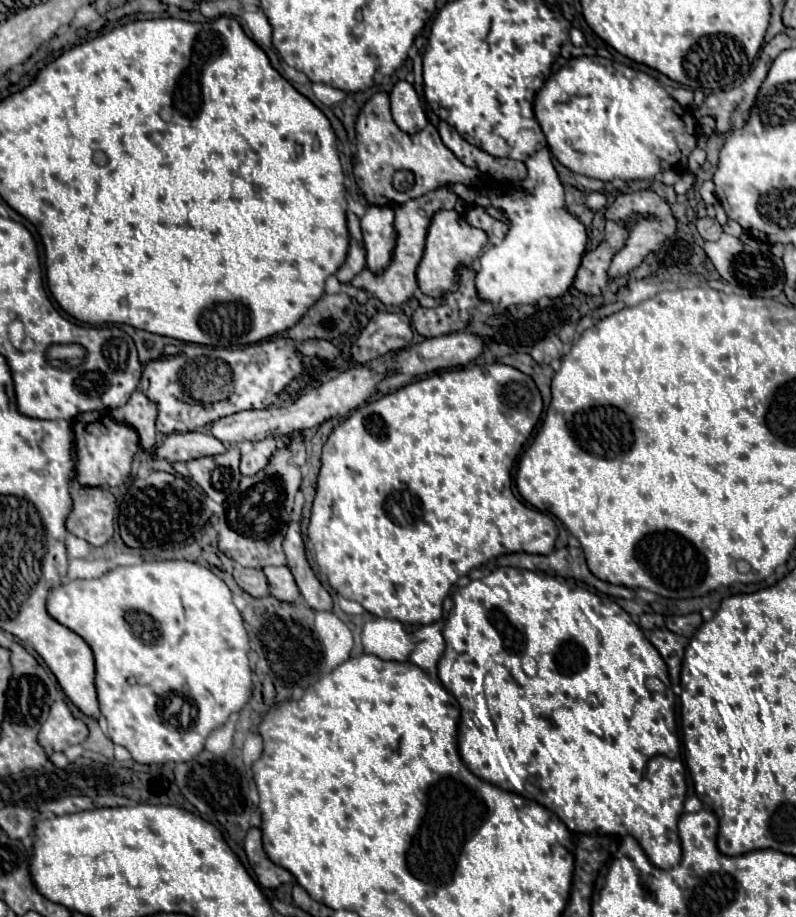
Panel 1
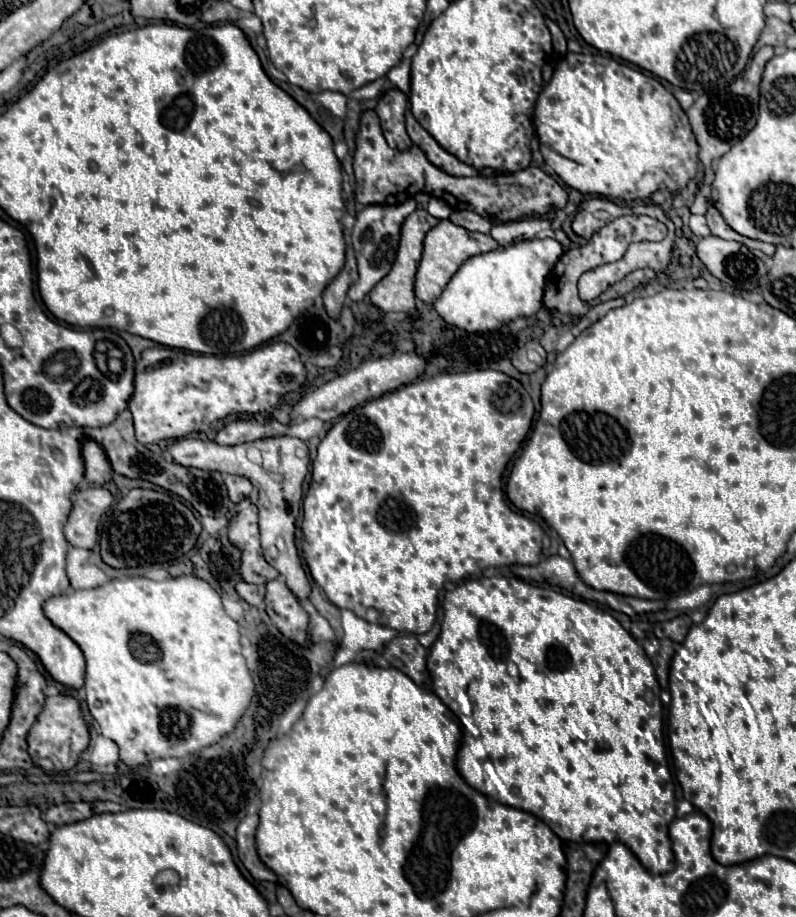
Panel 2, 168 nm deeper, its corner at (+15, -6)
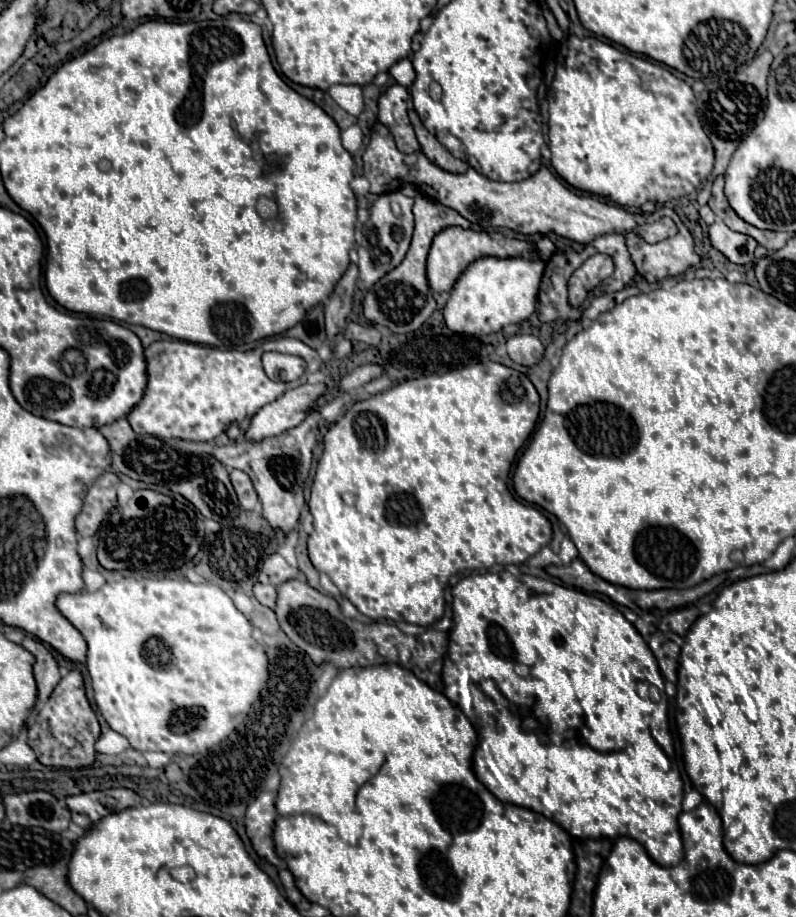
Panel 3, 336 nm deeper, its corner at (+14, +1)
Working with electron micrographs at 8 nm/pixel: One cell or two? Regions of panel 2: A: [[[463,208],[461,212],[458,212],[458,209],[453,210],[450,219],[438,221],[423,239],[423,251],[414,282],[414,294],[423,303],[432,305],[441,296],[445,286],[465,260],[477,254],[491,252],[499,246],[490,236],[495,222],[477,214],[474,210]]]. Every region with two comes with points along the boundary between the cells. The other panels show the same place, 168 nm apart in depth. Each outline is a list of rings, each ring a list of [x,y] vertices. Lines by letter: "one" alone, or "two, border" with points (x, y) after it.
A: two, border (449, 219), (471, 231), (478, 231), (489, 235)

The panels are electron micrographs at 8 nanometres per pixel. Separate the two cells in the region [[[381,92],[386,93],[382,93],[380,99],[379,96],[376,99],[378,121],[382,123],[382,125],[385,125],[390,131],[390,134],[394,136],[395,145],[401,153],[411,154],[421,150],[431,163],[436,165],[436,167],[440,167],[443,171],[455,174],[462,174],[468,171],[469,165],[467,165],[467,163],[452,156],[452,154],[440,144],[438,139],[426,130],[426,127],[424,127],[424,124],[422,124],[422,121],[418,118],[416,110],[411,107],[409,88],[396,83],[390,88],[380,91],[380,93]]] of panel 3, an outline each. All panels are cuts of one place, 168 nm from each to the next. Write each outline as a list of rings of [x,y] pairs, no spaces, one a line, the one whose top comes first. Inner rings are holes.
[[[396,83],[381,92],[386,93],[376,99],[379,123],[394,136],[395,145],[401,153],[417,153],[421,148],[407,113],[411,106],[409,88]]]
[[[410,106],[407,113],[421,151],[431,163],[436,165],[436,167],[440,167],[443,171],[448,171],[448,173],[462,174],[468,171],[469,165],[467,165],[467,163],[452,156],[452,154],[440,144],[438,139],[426,130],[426,127],[424,127],[424,124],[422,124],[422,121],[418,118],[418,114],[414,108]]]

